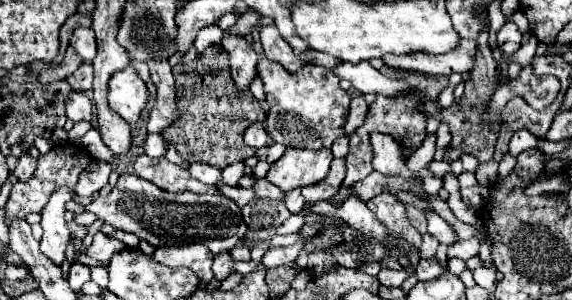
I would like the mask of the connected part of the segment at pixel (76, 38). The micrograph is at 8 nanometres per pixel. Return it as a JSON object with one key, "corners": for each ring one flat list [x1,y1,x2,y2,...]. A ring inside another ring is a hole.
{"corners":[[84,27,74,29,72,39,70,39,70,45,78,51,78,55,80,55,84,61,92,61,92,59,94,59,96,39,94,39,94,31,92,31,92,29,84,29]]}

